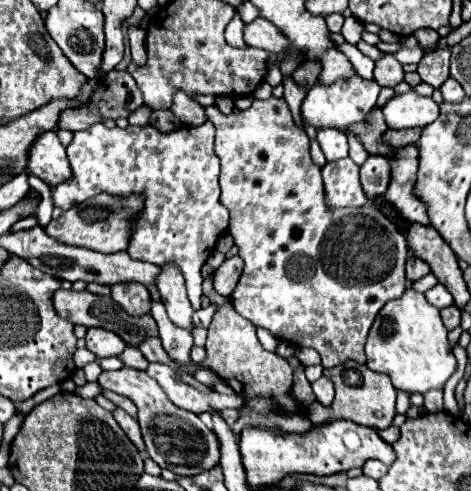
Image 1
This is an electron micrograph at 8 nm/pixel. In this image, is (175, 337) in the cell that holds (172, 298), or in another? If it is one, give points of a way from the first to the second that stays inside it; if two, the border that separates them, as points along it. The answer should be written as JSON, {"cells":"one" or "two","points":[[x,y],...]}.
{"cells":"two","points":[[162,301],[162,303],[164,303],[164,307],[166,308],[168,317],[178,327],[183,327],[185,330],[190,330]]}

